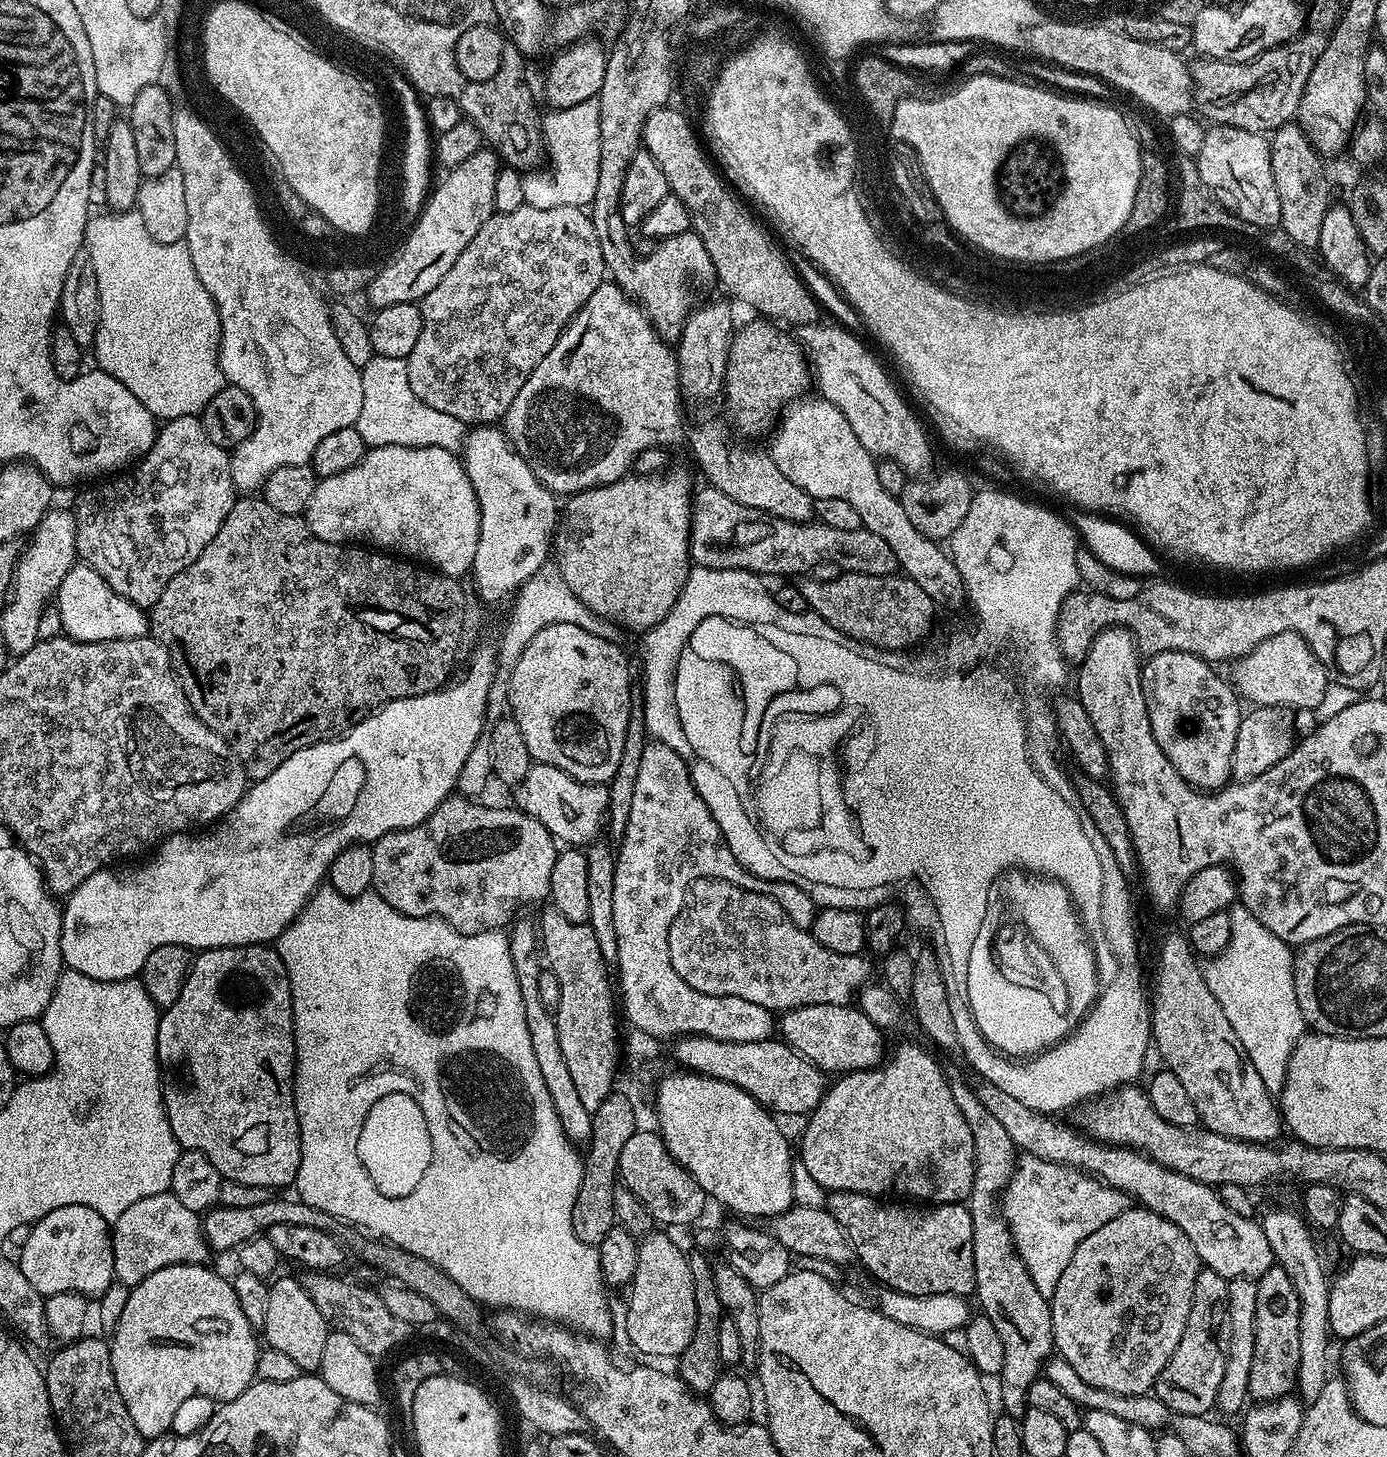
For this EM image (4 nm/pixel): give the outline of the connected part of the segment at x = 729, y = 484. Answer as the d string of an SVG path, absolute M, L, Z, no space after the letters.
M704 420L701 424L694 425L692 433L688 436L689 442L692 443L693 458L708 475L707 483L726 494L726 498L734 498L734 502L742 506L750 506L774 518L799 524L809 523L814 516L813 497L808 496L806 490L802 490L802 486L794 486L794 482L790 482L790 478L786 478L786 474L778 470L771 455L747 452L744 448L736 448L731 452L728 449L729 429L721 424L716 420Z

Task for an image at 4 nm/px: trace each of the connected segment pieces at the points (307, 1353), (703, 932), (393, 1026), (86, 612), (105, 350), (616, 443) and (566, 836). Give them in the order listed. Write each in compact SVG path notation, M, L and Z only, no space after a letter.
M277 1275L270 1284L270 1302L266 1306L266 1322L262 1336L267 1347L283 1350L305 1373L312 1374L322 1362L322 1349L330 1331L329 1324L314 1304L314 1299L300 1280L292 1276Z
M705 878L689 884L682 910L678 910L678 918L674 918L670 926L668 945L670 962L686 986L694 986L694 990L702 990L702 994L711 996L746 998L746 1002L758 1002L758 1006L773 1014L783 1014L790 1008L802 1006L848 1004L851 996L853 999L873 979L872 964L867 955L847 956L826 950L809 929L794 926L786 910L782 910L774 898L725 880Z
M330 886L317 888L316 893L308 900L308 905L290 922L288 929L281 934L274 944L276 952L286 966L286 974L290 978L290 994L292 995L292 1013L294 1014L294 1046L296 1047L296 1076L292 1079L292 1093L298 1114L300 1127L300 1165L294 1181L295 1195L302 1202L314 1206L331 1216L337 1216L345 1225L357 1224L357 1229L371 1234L387 1243L396 1244L410 1254L418 1254L418 1258L426 1258L435 1268L441 1268L446 1275L454 1278L471 1300L481 1306L490 1304L496 1310L515 1310L531 1314L541 1320L552 1320L555 1324L563 1324L582 1332L586 1336L608 1338L612 1332L612 1308L608 1305L609 1289L602 1278L600 1254L595 1247L580 1242L571 1226L574 1200L578 1195L579 1183L582 1182L583 1164L581 1153L568 1140L558 1122L558 1114L554 1110L554 1102L550 1102L550 1090L546 1090L546 1082L538 1070L538 1062L534 1059L534 1050L530 1046L530 1030L526 1030L526 1010L522 1006L522 990L518 990L518 978L514 974L514 962L510 958L510 942L503 931L479 932L478 934L462 934L456 932L444 920L431 916L407 916L394 910L374 890L363 892L361 896L343 896Z
M77 562L62 580L62 586L54 597L54 608L60 612L63 635L71 640L82 642L106 642L107 640L125 640L126 638L138 638L147 636L150 632L150 616L145 609L140 608L134 602L122 598L90 565Z
M104 210L89 219L84 248L93 260L100 291L100 325L94 343L99 371L122 382L124 391L134 394L157 421L199 416L206 402L224 388L226 381L220 368L218 310L194 270L194 262L190 262L187 243L154 242L139 210Z
M605 282L600 284L598 290L594 290L594 294L590 294L590 298L576 311L576 317L565 326L558 342L554 342L554 350L550 350L550 354L546 354L546 358L542 358L542 362L534 366L530 378L526 378L526 386L522 386L522 390L518 390L518 398L510 402L510 410L504 415L502 427L514 451L524 459L526 466L530 466L534 478L538 478L542 486L549 488L553 494L561 494L560 492L571 494L585 492L586 489L596 488L599 484L612 484L616 480L621 480L633 471L638 454L642 450L672 446L675 440L682 439L683 406L685 407L680 391L680 371L673 345L656 333L644 309L633 299L629 299L623 289L613 282Z
M533 763L526 778L522 778L522 782L515 785L514 792L516 792L515 807L527 816L532 816L538 822L542 822L542 826L546 826L548 833L561 845L587 846L599 837L596 836L599 832L601 835L602 829L605 827L608 815L607 787L603 784L584 784L581 780L574 779L570 774L558 770L558 766Z

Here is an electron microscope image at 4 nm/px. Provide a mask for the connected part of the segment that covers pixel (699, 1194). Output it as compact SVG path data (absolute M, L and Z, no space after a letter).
M637 1130L630 1138L626 1139L621 1154L618 1180L623 1187L630 1190L630 1194L634 1194L634 1198L638 1198L638 1202L642 1202L642 1206L646 1206L646 1210L650 1210L653 1221L657 1225L692 1224L704 1212L706 1197L702 1186L698 1186L698 1182L688 1173L688 1169L683 1168L672 1157L666 1142L660 1137L659 1131L643 1132L643 1130Z

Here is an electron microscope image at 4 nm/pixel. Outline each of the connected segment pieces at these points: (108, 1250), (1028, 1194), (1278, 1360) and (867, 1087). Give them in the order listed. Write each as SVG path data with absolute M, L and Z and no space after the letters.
M81 1204L50 1210L50 1214L31 1225L25 1246L19 1249L18 1263L22 1274L26 1274L26 1278L30 1278L31 1284L46 1298L63 1292L81 1292L86 1297L98 1298L116 1280L109 1221L104 1220L98 1210L90 1210L90 1206Z
M1024 1154L1017 1159L1014 1174L1003 1190L1002 1207L1014 1246L1030 1278L1034 1278L1038 1294L1050 1298L1075 1248L1106 1222L1126 1211L1130 1197L1077 1168Z
M1274 1266L1266 1270L1257 1280L1258 1307L1254 1310L1254 1363L1250 1366L1250 1386L1248 1395L1253 1401L1277 1400L1289 1395L1297 1387L1296 1375L1298 1374L1299 1360L1299 1323L1302 1310L1299 1308L1298 1292L1294 1288L1286 1270Z
M900 1044L891 1049L890 1055L875 1068L845 1072L839 1078L827 1085L824 1097L818 1106L807 1117L808 1125L800 1136L798 1144L798 1159L807 1172L814 1177L814 1182L824 1188L825 1193L830 1192L857 1192L877 1198L911 1198L916 1202L931 1202L932 1204L958 1204L967 1201L968 1195L974 1186L974 1170L976 1169L976 1155L974 1154L974 1138L970 1138L970 1126L966 1126L966 1118L958 1110L954 1102L954 1094L949 1077L944 1077L940 1064L920 1044Z

